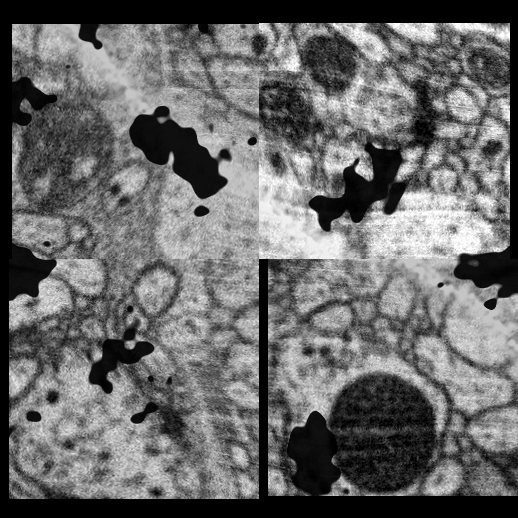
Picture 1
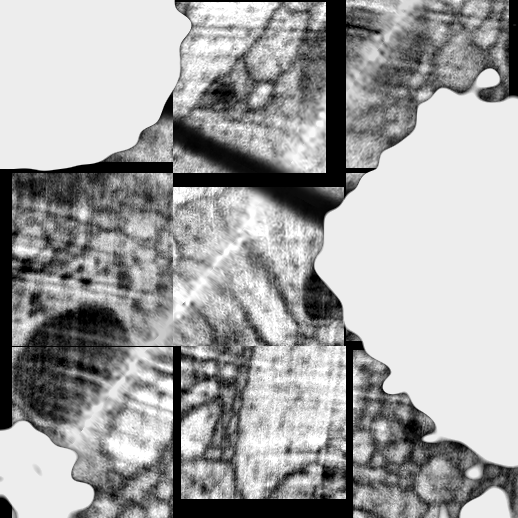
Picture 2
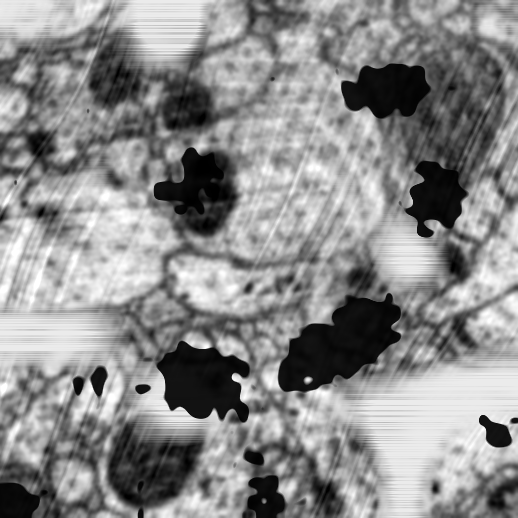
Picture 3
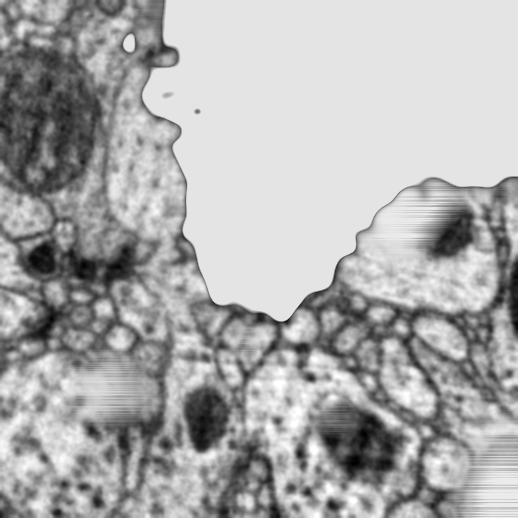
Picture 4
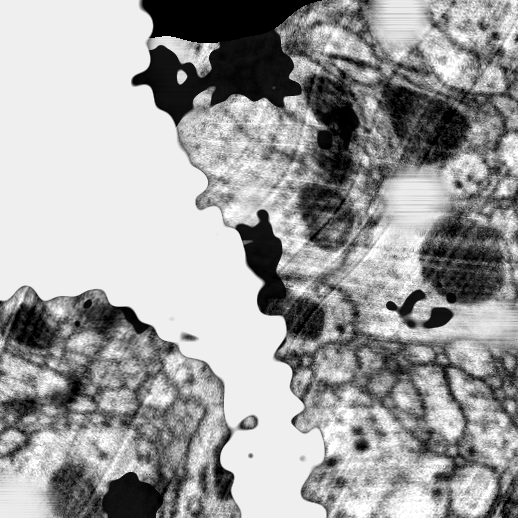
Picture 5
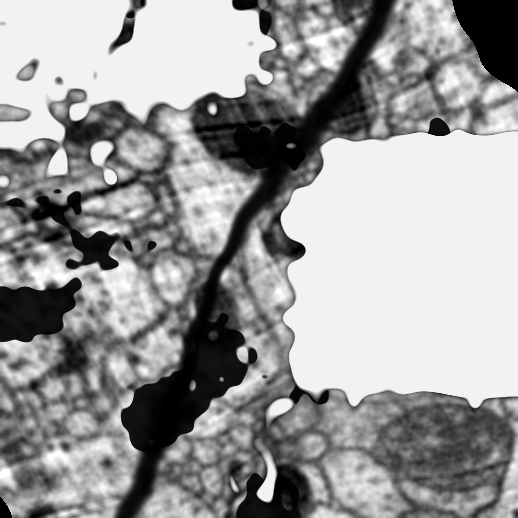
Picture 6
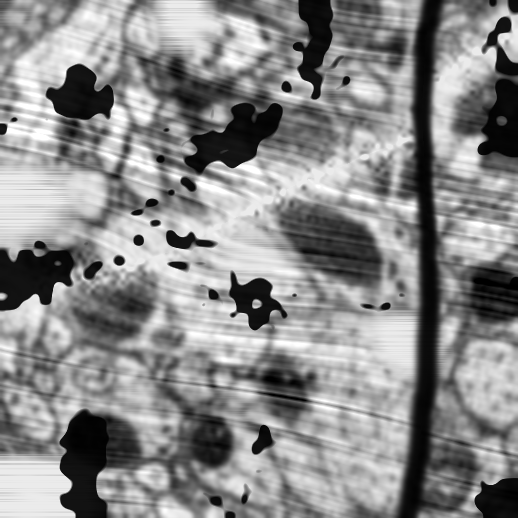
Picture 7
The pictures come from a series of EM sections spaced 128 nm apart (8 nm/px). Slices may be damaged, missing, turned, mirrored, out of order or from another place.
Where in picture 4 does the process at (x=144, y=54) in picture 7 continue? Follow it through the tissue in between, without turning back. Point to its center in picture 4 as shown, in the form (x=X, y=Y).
(x=450, y=464)

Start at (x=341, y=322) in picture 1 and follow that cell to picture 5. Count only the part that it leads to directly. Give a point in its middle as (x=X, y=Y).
(x=338, y=363)

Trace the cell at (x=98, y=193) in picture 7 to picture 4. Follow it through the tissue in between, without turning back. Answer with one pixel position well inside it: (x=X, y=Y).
(x=444, y=336)

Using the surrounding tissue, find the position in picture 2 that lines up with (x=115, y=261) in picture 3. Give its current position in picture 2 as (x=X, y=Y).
(x=290, y=348)

